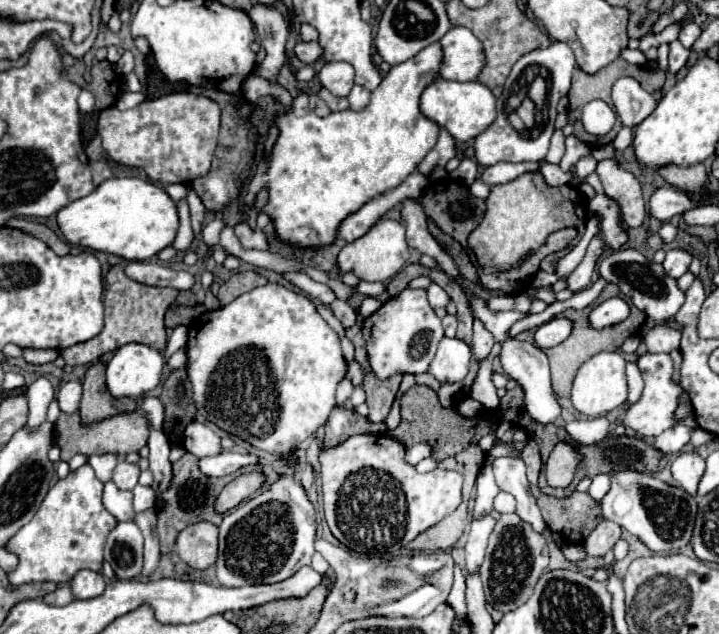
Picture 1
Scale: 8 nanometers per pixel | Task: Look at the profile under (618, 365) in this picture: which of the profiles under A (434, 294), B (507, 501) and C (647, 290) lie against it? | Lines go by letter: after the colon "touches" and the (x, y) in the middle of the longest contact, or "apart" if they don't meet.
A: apart
B: apart
C: apart

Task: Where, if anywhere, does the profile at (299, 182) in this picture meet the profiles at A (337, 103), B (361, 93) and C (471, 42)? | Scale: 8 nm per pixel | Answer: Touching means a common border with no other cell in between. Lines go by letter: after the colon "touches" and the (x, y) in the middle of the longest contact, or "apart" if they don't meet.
A: touches (340, 110)
B: touches (364, 107)
C: touches (441, 57)

